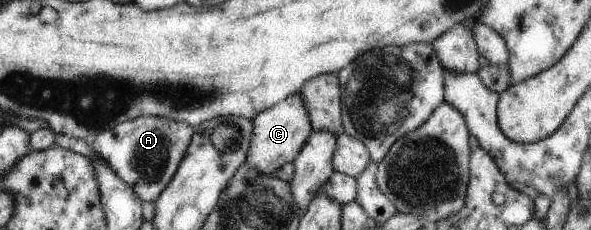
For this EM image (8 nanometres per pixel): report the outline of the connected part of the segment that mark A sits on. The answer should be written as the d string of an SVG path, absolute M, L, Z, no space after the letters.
M139 116L102 131L91 142L91 148L141 201L154 202L174 176L194 131L186 123L169 118Z

